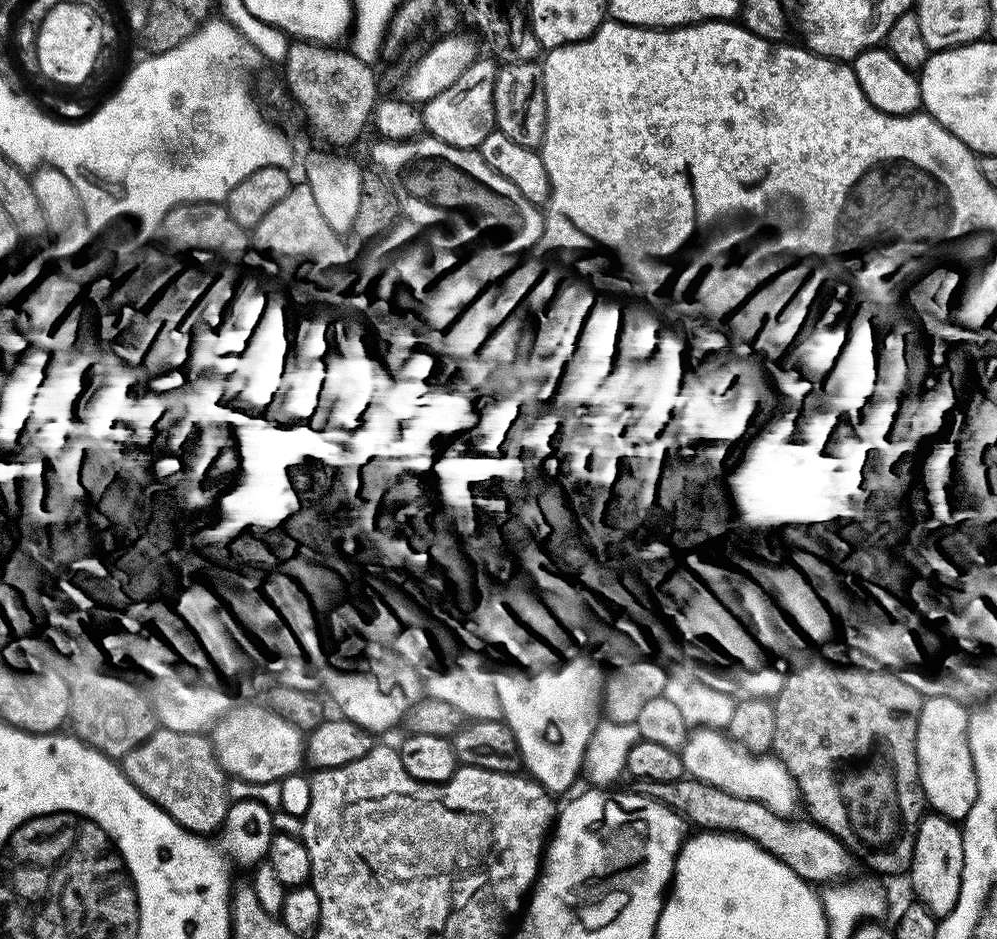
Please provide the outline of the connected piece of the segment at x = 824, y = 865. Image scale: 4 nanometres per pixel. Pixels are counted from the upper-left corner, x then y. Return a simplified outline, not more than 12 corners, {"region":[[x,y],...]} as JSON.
{"region":[[700,780],[635,781],[701,829],[745,836],[812,884],[854,857],[810,820]]}

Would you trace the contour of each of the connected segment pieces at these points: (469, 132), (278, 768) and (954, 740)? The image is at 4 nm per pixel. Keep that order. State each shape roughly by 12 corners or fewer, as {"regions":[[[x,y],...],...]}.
{"regions":[[[479,57],[422,106],[429,135],[474,150],[495,129],[498,66]],[[267,706],[211,729],[229,777],[274,784],[306,764],[306,736]],[[927,697],[916,757],[931,809],[967,816],[978,797],[965,705]]]}

